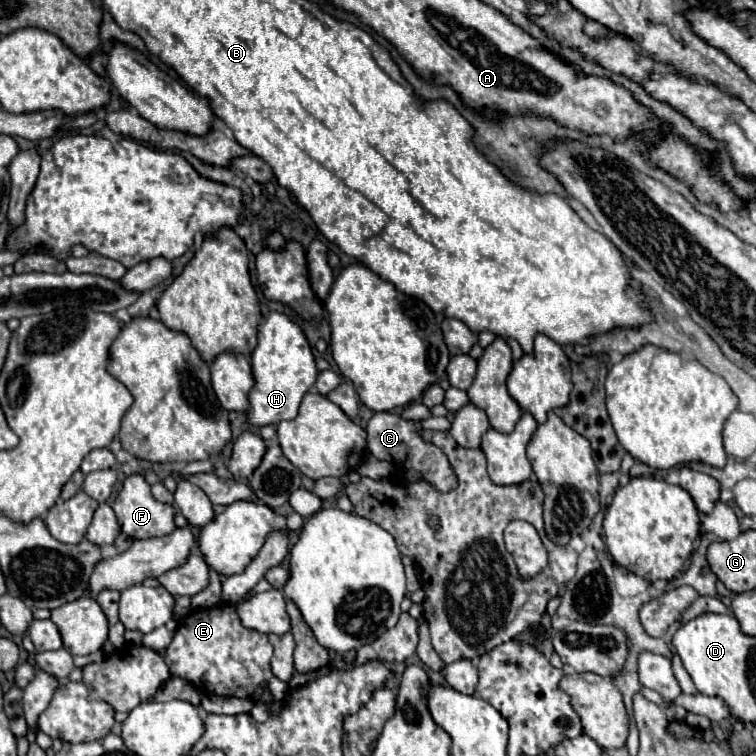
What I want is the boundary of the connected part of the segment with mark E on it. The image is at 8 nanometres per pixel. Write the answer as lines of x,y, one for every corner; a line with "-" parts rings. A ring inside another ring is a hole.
217,604
213,608
195,608
187,616
179,620
177,632
173,636
173,642
167,646
167,656
165,664
169,666
173,676
189,680
197,690
213,696
225,696
225,698
251,698
253,692
261,686
267,684
275,700
285,700
285,694
289,692
289,686
281,682
273,672
271,672
271,660
273,656
273,646
267,640
267,634
261,634
257,630
249,630
239,622
239,616
235,612
235,606
231,604

